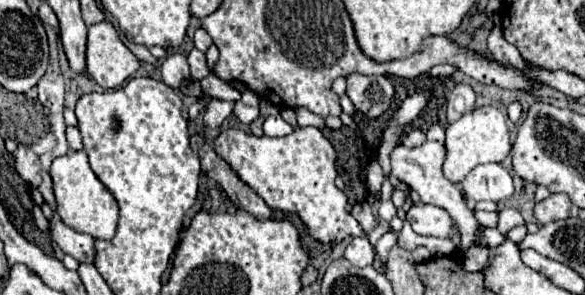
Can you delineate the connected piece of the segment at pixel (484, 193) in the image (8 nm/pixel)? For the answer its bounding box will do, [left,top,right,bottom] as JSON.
[462,163,512,201]

